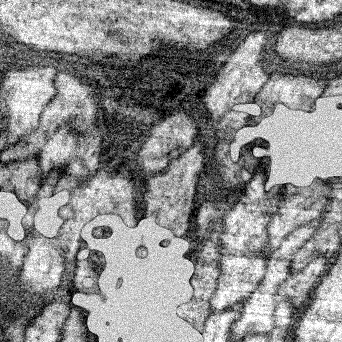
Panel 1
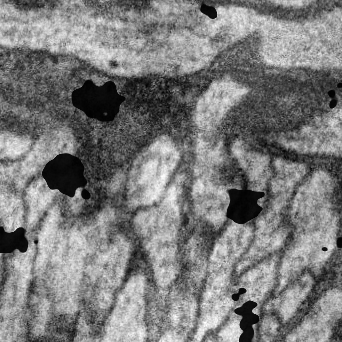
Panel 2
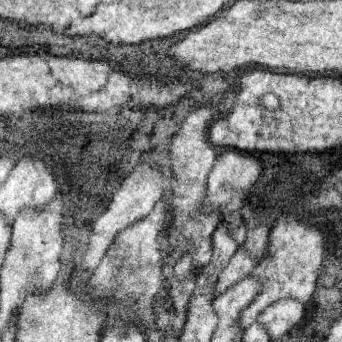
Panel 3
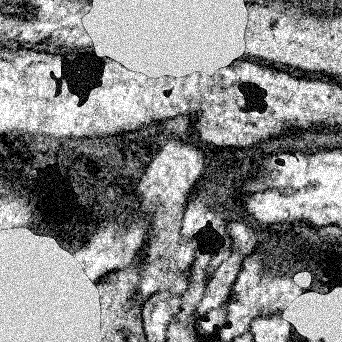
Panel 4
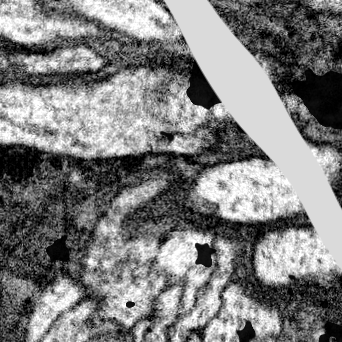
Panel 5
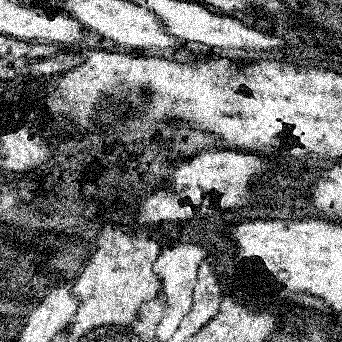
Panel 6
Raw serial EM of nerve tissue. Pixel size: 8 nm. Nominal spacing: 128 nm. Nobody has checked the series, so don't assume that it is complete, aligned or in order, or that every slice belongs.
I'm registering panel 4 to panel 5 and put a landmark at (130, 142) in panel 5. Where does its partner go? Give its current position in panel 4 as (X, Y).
(148, 127)

